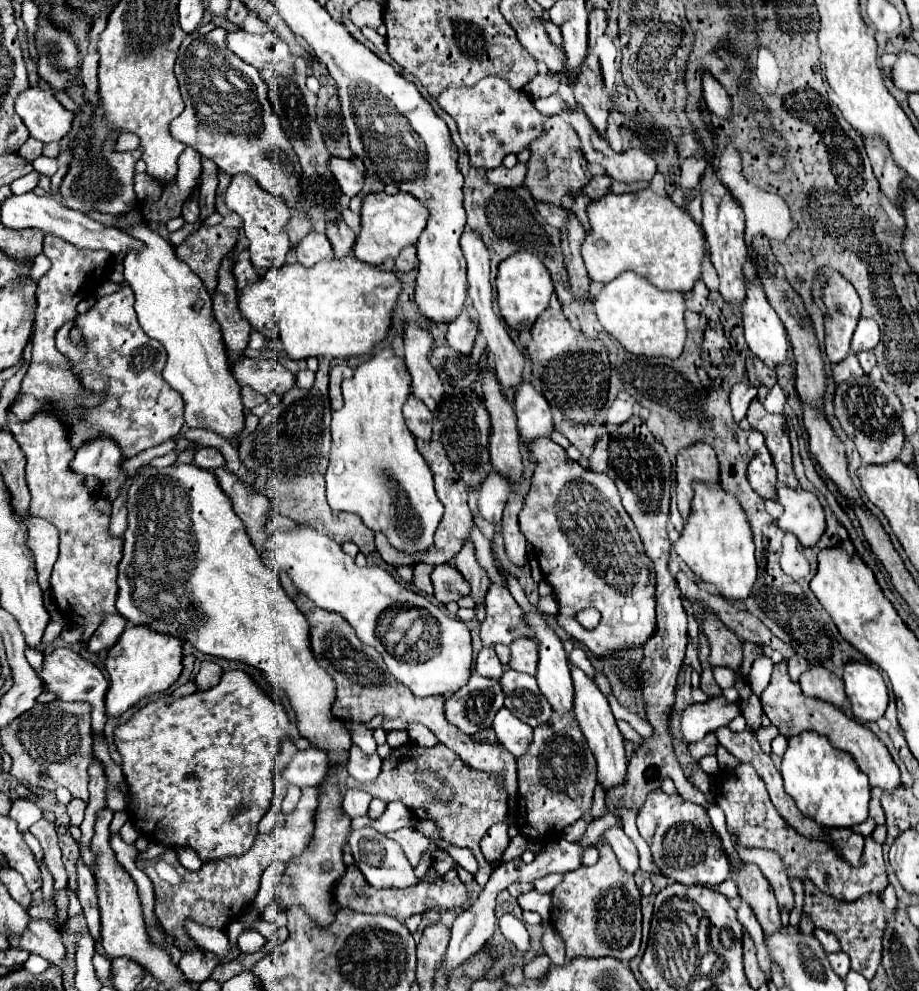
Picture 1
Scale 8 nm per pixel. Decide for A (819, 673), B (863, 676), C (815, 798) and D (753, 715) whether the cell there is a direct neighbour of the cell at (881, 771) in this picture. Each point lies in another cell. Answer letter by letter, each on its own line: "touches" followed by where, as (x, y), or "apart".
A: touches (818, 698)
B: touches (856, 718)
C: touches (837, 749)
D: touches (761, 705)

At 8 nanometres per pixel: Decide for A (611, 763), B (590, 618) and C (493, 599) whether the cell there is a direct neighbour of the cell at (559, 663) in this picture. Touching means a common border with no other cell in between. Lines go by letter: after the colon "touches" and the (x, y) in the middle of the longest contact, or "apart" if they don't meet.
A: touches (573, 688)
B: apart
C: touches (529, 625)

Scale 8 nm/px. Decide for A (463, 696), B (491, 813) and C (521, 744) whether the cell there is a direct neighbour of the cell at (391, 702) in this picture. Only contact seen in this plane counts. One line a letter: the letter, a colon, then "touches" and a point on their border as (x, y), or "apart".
A: touches (452, 723)
B: touches (464, 761)
C: touches (508, 751)

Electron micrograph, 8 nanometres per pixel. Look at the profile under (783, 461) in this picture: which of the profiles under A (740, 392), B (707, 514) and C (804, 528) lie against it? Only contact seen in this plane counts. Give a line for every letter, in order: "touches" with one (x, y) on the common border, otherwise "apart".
A: touches (749, 406)
B: apart
C: touches (788, 486)

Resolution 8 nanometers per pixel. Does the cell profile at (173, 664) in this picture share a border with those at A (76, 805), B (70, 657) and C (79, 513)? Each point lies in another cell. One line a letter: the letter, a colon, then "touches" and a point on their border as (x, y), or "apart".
A: apart
B: touches (103, 701)
C: touches (99, 625)

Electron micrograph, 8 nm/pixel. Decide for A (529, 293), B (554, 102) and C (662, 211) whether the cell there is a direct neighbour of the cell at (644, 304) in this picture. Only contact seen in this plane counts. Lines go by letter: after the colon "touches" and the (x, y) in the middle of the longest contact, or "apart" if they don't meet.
A: apart
B: apart
C: touches (645, 279)

